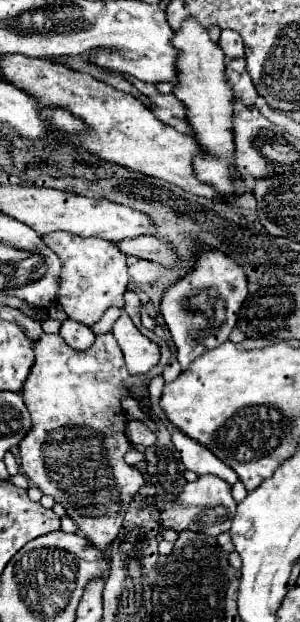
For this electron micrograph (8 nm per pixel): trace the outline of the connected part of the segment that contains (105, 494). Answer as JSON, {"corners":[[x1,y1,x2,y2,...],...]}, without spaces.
{"corners":[[42,333,42,337,34,343,36,361,22,389,26,407,34,421,32,431,20,443,22,471,44,495,54,497,54,501,68,511,68,517,78,525,84,537,90,539,92,545,104,557,110,553,110,543,116,539,134,495,142,487,146,487,142,473,124,461,124,455,132,451,134,445,124,435,128,419,126,411,122,409,122,399,134,397,138,401,140,411,148,415,148,381,154,379,156,375,162,375,162,369,170,359,170,349,166,341,158,339,158,345,162,347,162,359,152,369,152,373,124,377,124,355,116,345,112,333,96,335,96,341,88,351,76,351,68,347,60,335]]}

